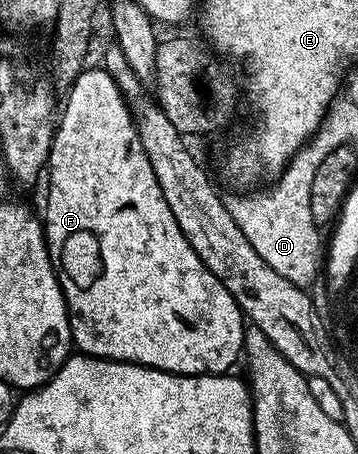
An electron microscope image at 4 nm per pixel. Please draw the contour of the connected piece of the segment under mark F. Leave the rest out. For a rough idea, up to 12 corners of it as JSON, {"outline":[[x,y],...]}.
{"outline":[[103,66],[42,211],[73,345],[231,373],[238,302],[178,230]]}

